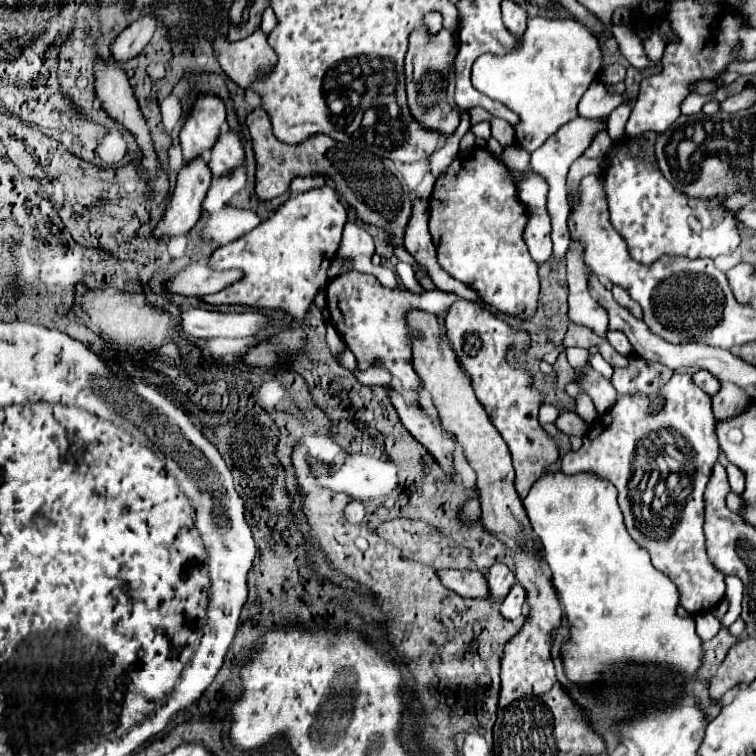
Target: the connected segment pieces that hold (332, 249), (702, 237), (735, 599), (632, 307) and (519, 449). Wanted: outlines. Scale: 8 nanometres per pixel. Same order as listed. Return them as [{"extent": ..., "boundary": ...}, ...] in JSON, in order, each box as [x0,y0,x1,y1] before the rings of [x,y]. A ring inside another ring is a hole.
[{"extent":[202,186,346,368],"boundary":[[[330,186],[312,188],[304,194],[288,198],[266,222],[248,232],[246,236],[220,246],[208,260],[214,270],[240,268],[244,278],[220,294],[210,294],[202,300],[210,304],[242,304],[256,310],[282,310],[292,316],[292,326],[280,332],[270,342],[262,342],[248,350],[244,362],[250,366],[278,368],[282,358],[296,354],[304,344],[302,320],[308,312],[312,298],[326,286],[326,272],[338,250],[342,228],[346,222],[346,208]]]},{"extent":[602,138,741,274],"boundary":[[[628,138],[612,142],[606,152],[606,170],[602,170],[610,222],[628,244],[632,258],[646,266],[662,256],[696,258],[690,260],[708,258],[724,274],[741,262],[736,212],[724,208],[728,196],[722,194],[708,200],[692,198],[676,190],[662,176],[656,162],[644,162],[638,158],[638,152],[640,146],[632,144]]]},{"extent":[722,576,744,626],"boundary":[[[726,576],[724,582],[726,582],[726,598],[728,598],[728,602],[730,602],[730,610],[728,610],[728,614],[722,618],[722,624],[724,624],[724,626],[730,626],[730,624],[736,622],[736,618],[740,616],[740,610],[742,610],[740,602],[742,602],[744,586],[742,586],[742,582],[740,582],[736,576]]]},{"extent":[614,286,642,320],"boundary":[[[614,286],[614,300],[616,300],[620,306],[628,308],[628,310],[638,318],[638,320],[642,318],[642,310],[640,310],[638,302],[634,302],[634,300],[630,298],[630,294],[626,294],[626,290],[624,290],[622,286]]]},{"extent":[444,308,560,500],"boundary":[[[452,308],[448,310],[446,314],[446,320],[444,320],[444,326],[446,326],[446,336],[448,340],[452,342],[452,348],[460,360],[460,366],[462,370],[470,376],[472,380],[472,386],[476,390],[476,398],[480,400],[480,404],[484,406],[484,410],[488,412],[492,424],[498,428],[498,432],[504,436],[506,444],[510,446],[512,450],[512,460],[514,460],[514,472],[516,472],[516,478],[514,478],[514,486],[516,486],[516,492],[518,496],[524,500],[528,490],[532,488],[532,484],[546,472],[548,466],[552,466],[560,452],[558,452],[558,446],[556,442],[542,430],[542,426],[538,424],[538,408],[542,406],[544,402],[544,396],[532,386],[534,380],[532,380],[532,374],[526,370],[526,368],[514,368],[508,360],[506,360],[506,354],[508,350],[518,350],[520,354],[526,354],[528,348],[530,348],[530,334],[526,330],[516,330],[512,328],[508,322],[500,322],[497,316],[489,313],[489,320],[472,320],[472,310],[462,310],[462,308]]]}]

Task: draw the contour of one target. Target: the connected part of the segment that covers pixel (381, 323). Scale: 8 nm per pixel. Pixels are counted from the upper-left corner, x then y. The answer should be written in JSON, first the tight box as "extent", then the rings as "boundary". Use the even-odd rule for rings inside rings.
{"extent":[326,272,458,390],"boundary":[[[356,272],[334,278],[326,286],[330,324],[336,328],[350,352],[356,356],[358,368],[366,370],[370,366],[384,366],[406,390],[416,390],[418,386],[418,374],[412,366],[410,336],[406,334],[404,324],[406,310],[420,309],[437,314],[449,309],[458,299],[454,293],[439,290],[425,291],[420,295],[414,295],[407,290],[390,290],[384,288],[374,276]]]}

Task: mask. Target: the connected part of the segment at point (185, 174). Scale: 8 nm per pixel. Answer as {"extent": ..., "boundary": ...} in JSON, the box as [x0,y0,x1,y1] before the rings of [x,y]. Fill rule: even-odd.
{"extent":[154,156,212,238],"boundary":[[[202,156],[194,158],[194,162],[184,162],[182,168],[178,170],[178,182],[176,182],[172,200],[166,206],[164,218],[156,226],[154,236],[156,238],[172,238],[172,236],[180,236],[180,234],[190,232],[196,226],[196,222],[200,220],[200,204],[210,188],[210,182],[212,182],[212,174],[210,174],[210,168]]]}

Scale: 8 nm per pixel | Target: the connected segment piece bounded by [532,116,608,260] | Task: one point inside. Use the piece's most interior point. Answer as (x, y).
(551, 161)

